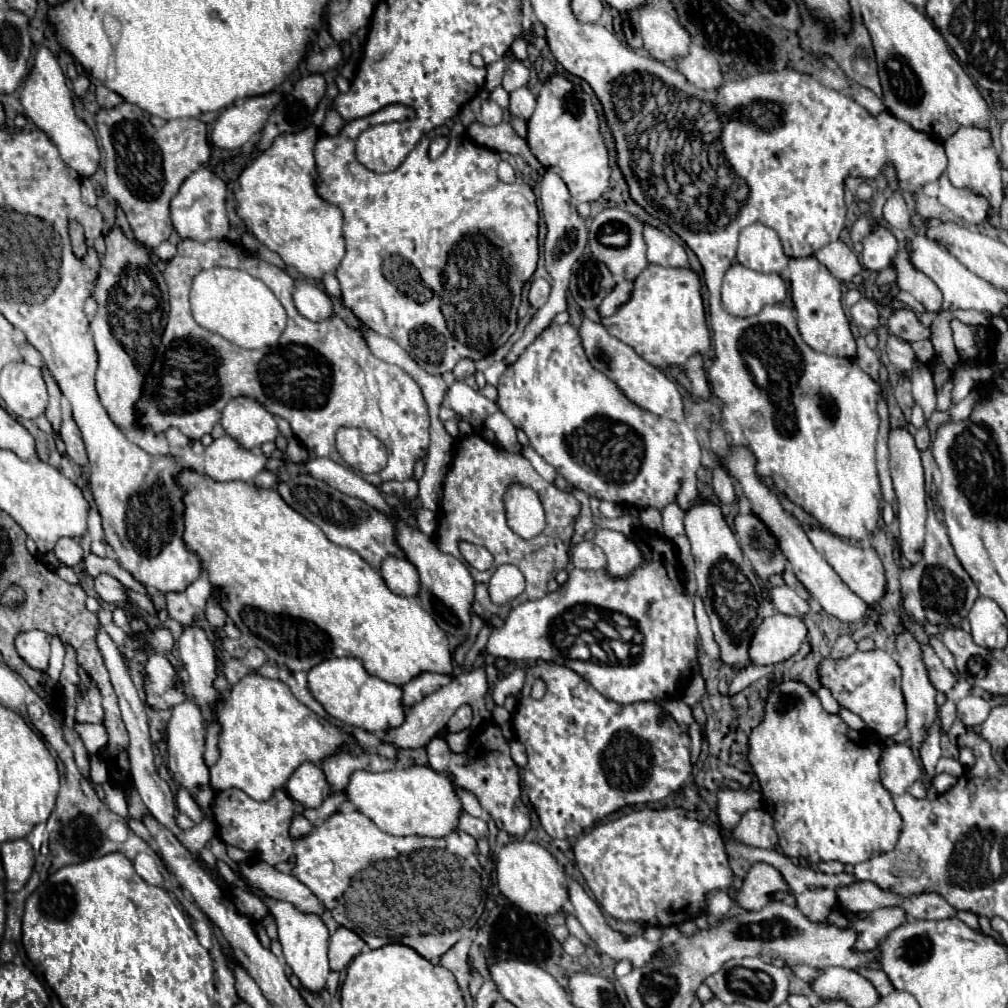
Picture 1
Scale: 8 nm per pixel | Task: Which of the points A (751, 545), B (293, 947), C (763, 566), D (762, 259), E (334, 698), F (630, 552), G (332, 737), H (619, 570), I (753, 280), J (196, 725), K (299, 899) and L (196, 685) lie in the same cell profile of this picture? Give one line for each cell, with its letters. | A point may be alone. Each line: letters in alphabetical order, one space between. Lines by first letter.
A C
B
D
E
F H
G
I
J
K
L

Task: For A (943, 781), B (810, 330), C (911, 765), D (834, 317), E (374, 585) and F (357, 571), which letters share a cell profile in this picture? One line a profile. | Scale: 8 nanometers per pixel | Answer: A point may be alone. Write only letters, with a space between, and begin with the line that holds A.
A
B D
C
E F

